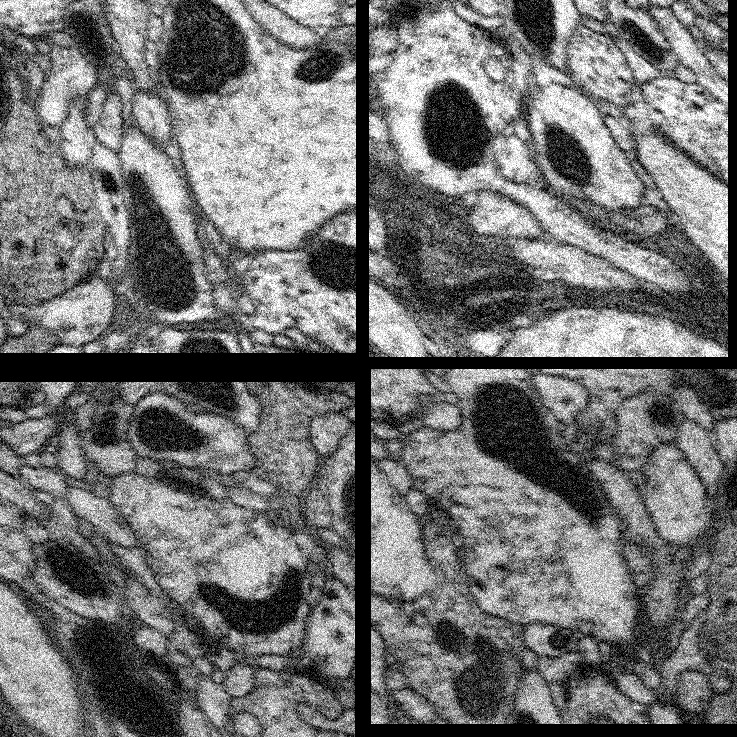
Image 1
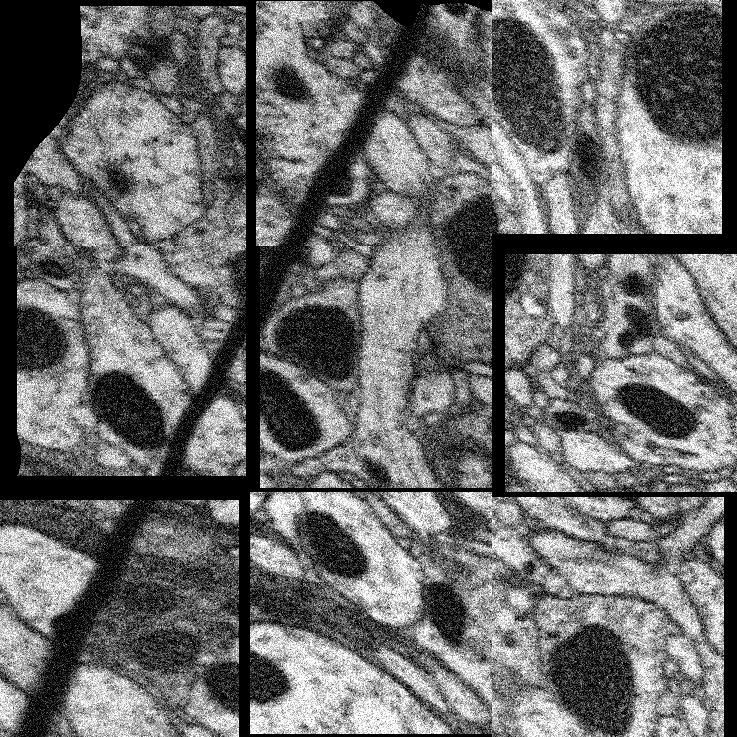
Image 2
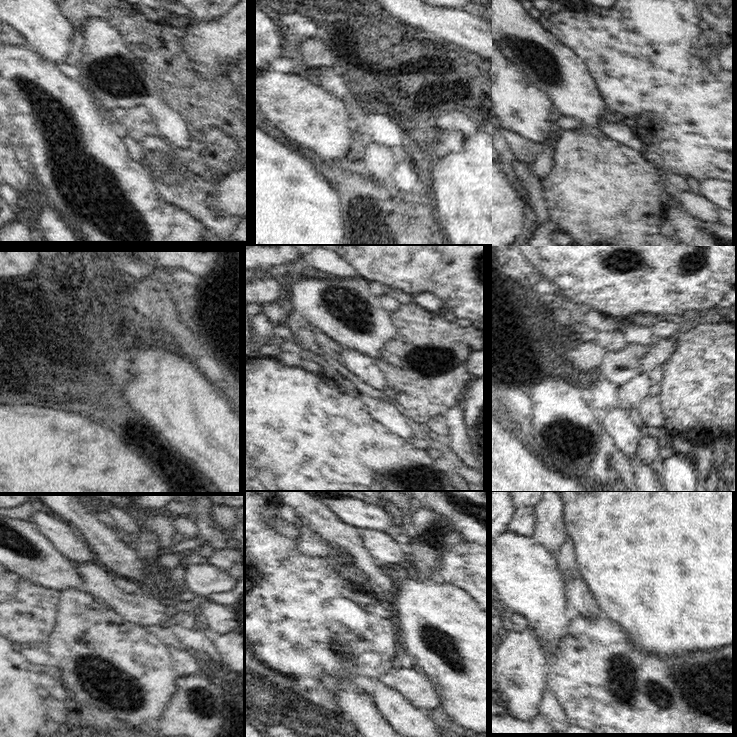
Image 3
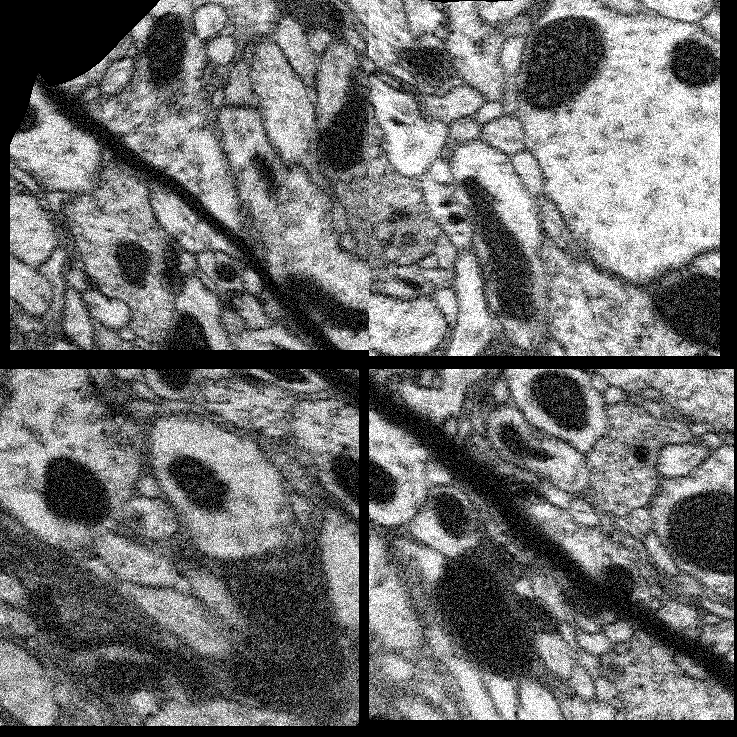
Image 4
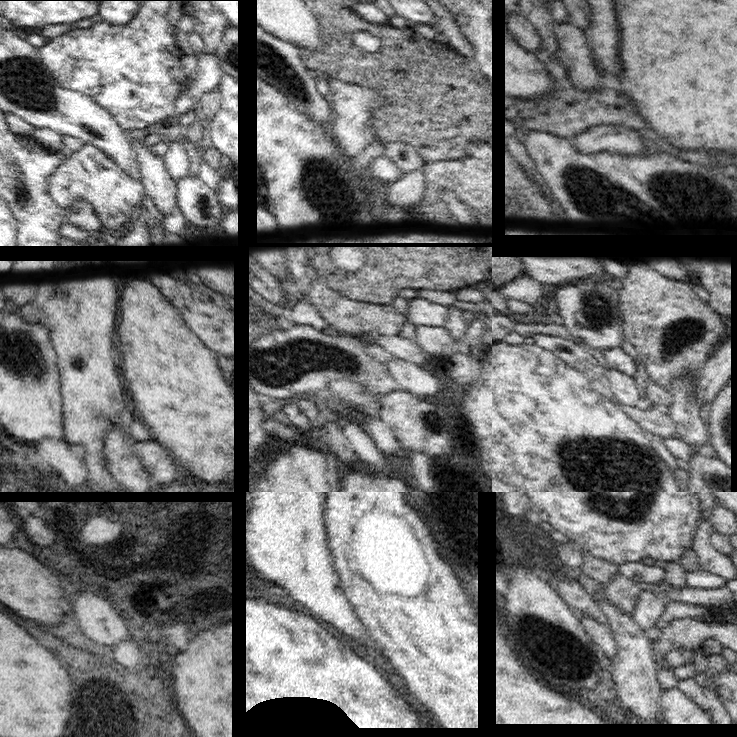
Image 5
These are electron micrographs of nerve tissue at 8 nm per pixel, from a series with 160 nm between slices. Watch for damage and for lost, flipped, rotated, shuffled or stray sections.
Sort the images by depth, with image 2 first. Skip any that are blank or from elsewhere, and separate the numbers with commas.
2, 1, 4, 3, 5

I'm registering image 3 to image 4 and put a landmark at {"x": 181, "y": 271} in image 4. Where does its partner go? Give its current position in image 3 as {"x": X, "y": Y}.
{"x": 688, "y": 213}

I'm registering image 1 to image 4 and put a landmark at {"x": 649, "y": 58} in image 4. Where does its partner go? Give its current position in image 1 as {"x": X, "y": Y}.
{"x": 280, "y": 54}

